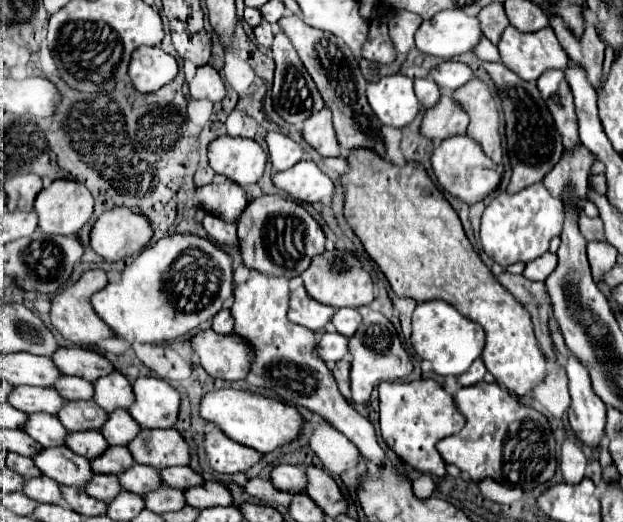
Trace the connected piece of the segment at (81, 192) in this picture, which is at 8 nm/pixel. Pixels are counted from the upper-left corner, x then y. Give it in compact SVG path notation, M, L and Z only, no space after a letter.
M58 179L38 193L34 211L44 233L74 235L92 217L94 197L82 183Z

